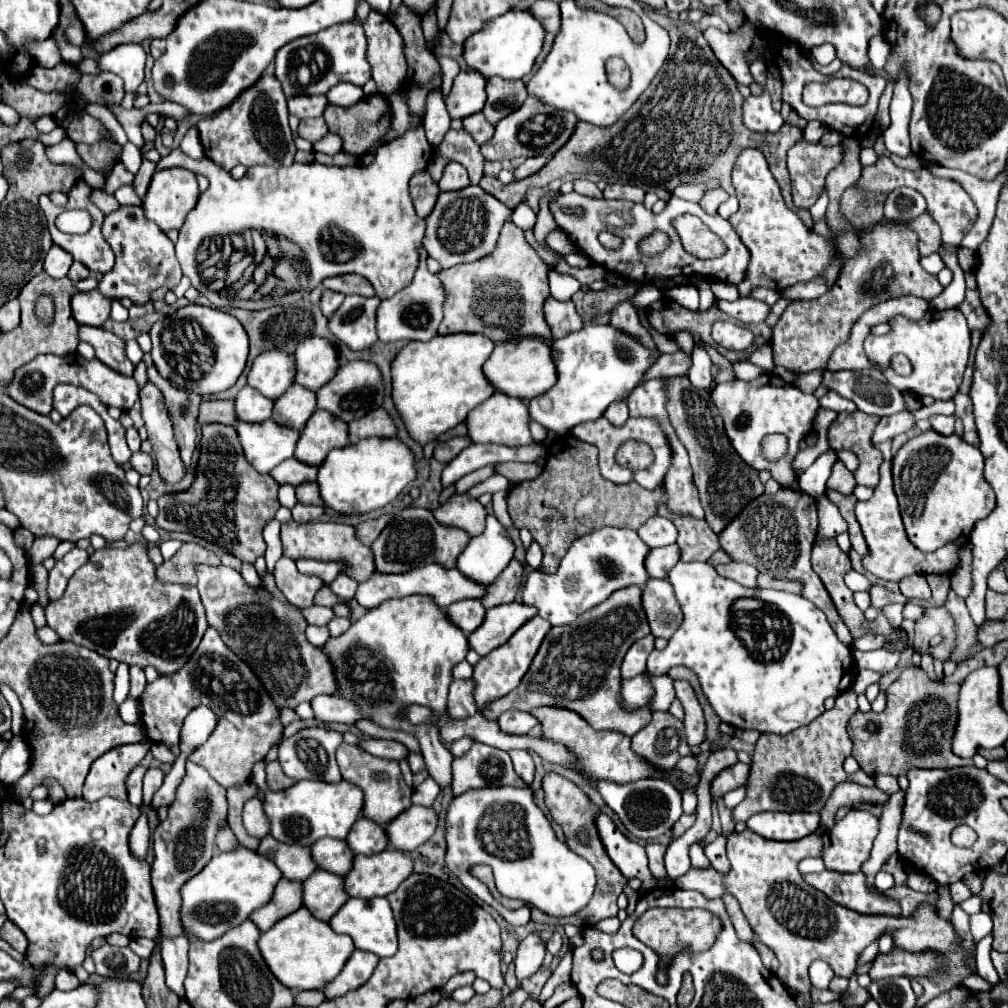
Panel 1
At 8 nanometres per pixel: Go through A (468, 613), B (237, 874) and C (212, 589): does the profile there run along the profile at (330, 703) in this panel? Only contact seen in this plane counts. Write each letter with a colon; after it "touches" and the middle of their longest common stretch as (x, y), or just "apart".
A: apart
B: apart
C: touches (322, 694)

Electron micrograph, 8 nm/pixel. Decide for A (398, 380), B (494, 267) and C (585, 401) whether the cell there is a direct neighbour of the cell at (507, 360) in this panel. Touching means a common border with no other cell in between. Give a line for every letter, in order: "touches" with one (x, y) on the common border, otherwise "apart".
A: touches (484, 374)
B: touches (534, 337)
C: touches (556, 375)

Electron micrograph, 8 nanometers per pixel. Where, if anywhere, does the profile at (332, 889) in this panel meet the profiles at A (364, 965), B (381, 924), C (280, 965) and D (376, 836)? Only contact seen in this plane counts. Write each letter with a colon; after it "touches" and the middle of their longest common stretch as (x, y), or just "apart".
A: apart
B: touches (338, 909)
C: touches (313, 915)
D: apart

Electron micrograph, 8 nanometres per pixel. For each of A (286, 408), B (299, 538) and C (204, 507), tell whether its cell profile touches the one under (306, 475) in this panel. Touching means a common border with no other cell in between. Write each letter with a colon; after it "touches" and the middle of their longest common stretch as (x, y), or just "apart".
A: apart
B: apart
C: touches (273, 479)

